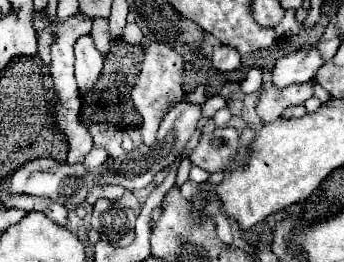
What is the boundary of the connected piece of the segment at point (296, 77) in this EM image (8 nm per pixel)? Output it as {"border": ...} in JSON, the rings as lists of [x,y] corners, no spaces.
{"border":[[[299,49],[291,55],[285,55],[277,59],[271,75],[273,75],[273,85],[275,87],[289,87],[295,83],[307,83],[315,77],[317,67],[321,67],[321,55],[317,49],[305,51]]]}

